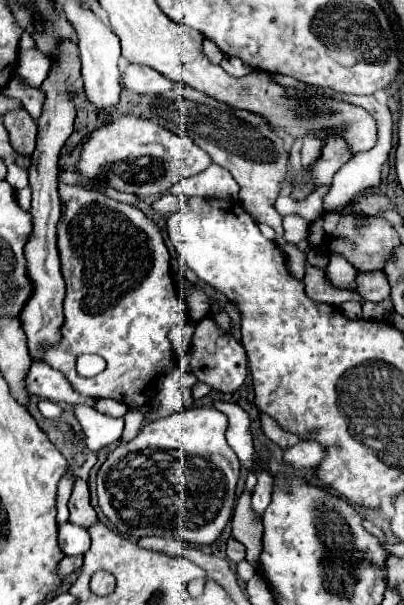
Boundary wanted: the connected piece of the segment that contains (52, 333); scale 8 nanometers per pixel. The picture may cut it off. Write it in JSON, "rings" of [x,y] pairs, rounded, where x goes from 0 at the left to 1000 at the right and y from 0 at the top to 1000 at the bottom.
{"rings":[[[149,64],[149,91],[139,91],[139,111],[124,114],[114,134],[104,137],[109,150],[109,174],[104,190],[94,193],[94,236],[79,253],[79,276],[69,279],[74,309],[79,309],[79,388],[64,402],[64,455],[79,464],[79,488],[69,501],[59,501],[59,514],[50,517],[59,550],[69,557],[69,574],[79,593],[99,593],[104,577],[149,564],[149,537],[153,537],[153,494],[158,494],[158,461],[149,451],[149,428],[139,412],[139,372],[149,362],[149,319],[144,319],[144,256],[158,233],[178,220],[178,203],[188,193],[178,147],[183,137],[198,131],[198,84],[183,64]]]}

